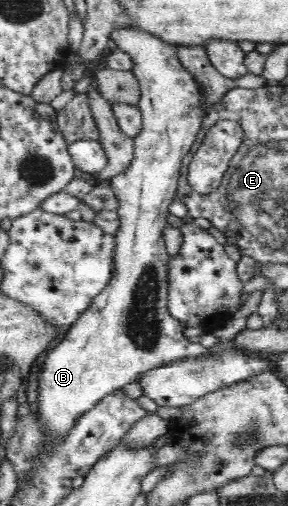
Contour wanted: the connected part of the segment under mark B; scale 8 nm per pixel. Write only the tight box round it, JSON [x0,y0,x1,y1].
[31,25,209,452]

